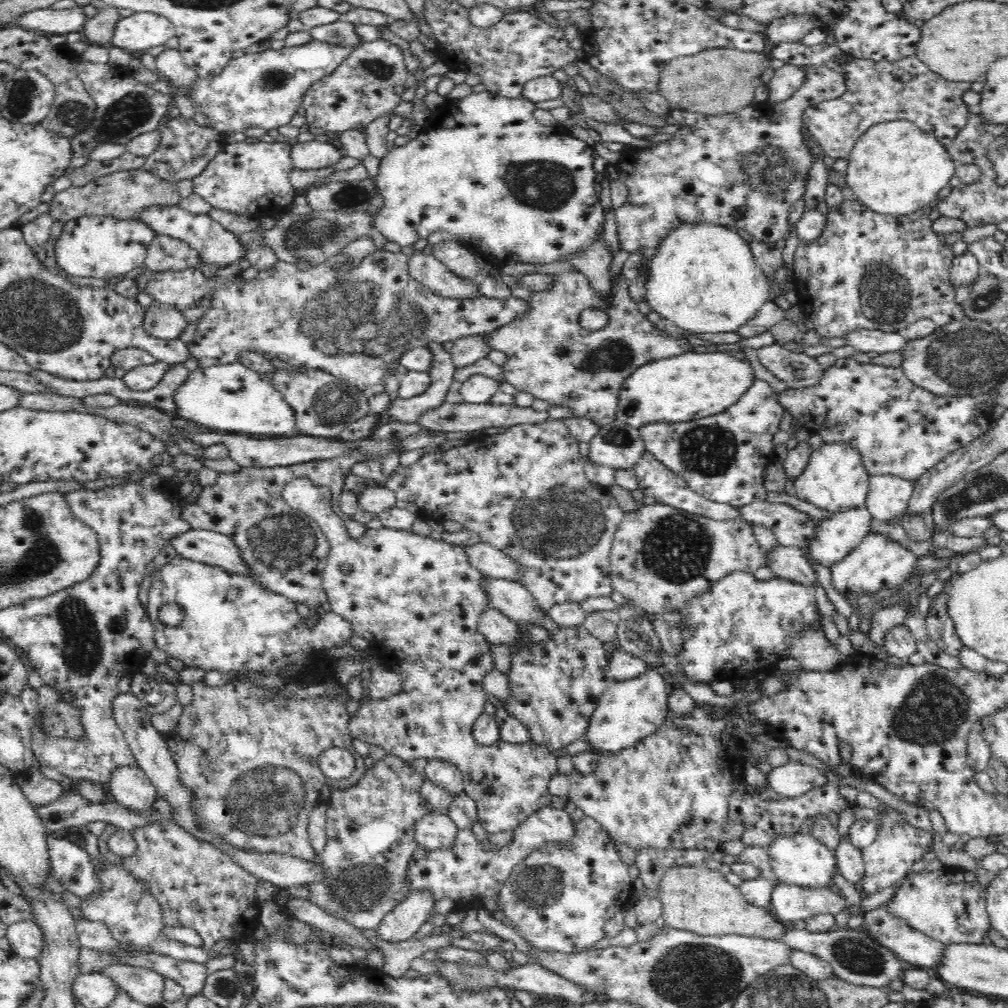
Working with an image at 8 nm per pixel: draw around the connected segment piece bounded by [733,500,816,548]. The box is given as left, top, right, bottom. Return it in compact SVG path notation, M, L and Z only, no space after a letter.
M754 501L734 507L733 512L751 525L772 528L779 544L785 547L808 547L816 534L816 521L786 503Z

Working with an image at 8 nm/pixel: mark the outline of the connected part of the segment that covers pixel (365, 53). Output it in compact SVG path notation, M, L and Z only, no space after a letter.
M380 39L363 42L346 56L346 58L327 77L316 81L304 95L301 105L305 108L306 127L315 126L328 132L344 132L366 126L377 117L390 113L400 102L404 92L407 69L404 65L402 49L388 40Z

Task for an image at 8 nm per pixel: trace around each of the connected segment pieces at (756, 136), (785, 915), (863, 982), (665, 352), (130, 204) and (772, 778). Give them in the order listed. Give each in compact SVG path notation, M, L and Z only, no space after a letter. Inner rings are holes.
M805 67L807 79L804 84L790 94L788 98L781 99L780 102L770 102L769 100L762 103L750 102L744 108L726 114L704 114L690 112L682 109L673 109L671 115L675 118L675 124L678 131L669 136L661 136L656 140L655 146L640 148L630 146L622 152L620 159L615 164L616 177L620 179L630 189L630 196L626 202L626 207L615 210L615 220L617 223L619 240L623 250L628 253L634 253L642 247L656 247L658 239L668 231L670 226L676 226L681 220L704 220L704 222L718 223L720 226L732 226L735 229L745 230L750 235L756 236L761 242L774 246L780 239L784 239L789 234L789 214L790 208L794 202L802 199L805 194L808 178L812 172L812 166L817 158L812 155L810 148L804 142L804 132L802 132L803 114L808 106L816 105L824 100L832 100L844 94L847 90L847 82L839 72L828 67Z
M778 880L773 882L767 908L779 922L788 922L788 920L794 922L795 920L816 916L816 914L829 912L836 915L848 908L848 903L835 888L809 889L808 887L792 885Z
M784 927L782 934L777 937L777 942L786 945L790 949L804 950L812 954L820 955L828 965L832 967L832 973L844 979L850 984L858 986L886 986L896 974L902 974L900 960L897 954L884 946L876 936L861 927L834 927L825 932L809 932Z
M579 270L568 271L554 276L551 289L536 291L529 298L532 302L532 312L516 318L514 322L496 329L489 334L489 343L496 350L507 355L502 368L502 380L512 384L520 392L528 392L534 398L547 400L552 406L562 406L572 412L574 418L588 419L599 427L612 424L617 419L619 392L622 382L639 366L648 364L660 358L670 358L676 354L690 352L690 344L680 337L678 340L658 330L642 315L635 304L628 289L624 276L620 274L613 279L613 293L610 297L600 297L590 288L588 279ZM590 309L602 310L608 321L598 330L584 329L579 318L582 312Z
M128 170L114 172L84 186L71 186L62 193L56 193L50 202L50 210L46 214L54 222L66 223L81 217L113 217L116 219L131 220L148 206L179 205L181 202L177 184L161 180L158 176L143 170Z
M790 758L786 764L774 766L766 774L767 786L780 795L802 795L813 787L825 786L827 782L823 771Z

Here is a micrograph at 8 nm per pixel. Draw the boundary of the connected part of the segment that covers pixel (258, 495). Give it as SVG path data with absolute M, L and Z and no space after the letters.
M348 450L346 453L333 456L330 459L313 459L310 462L292 463L288 466L273 466L272 468L249 469L242 467L239 473L219 473L213 485L207 485L199 494L197 501L191 505L185 504L183 517L192 525L192 529L211 530L227 534L243 551L243 557L248 566L254 570L255 578L262 586L276 594L282 594L294 602L302 602L310 607L322 605L327 598L321 585L322 572L331 551L329 539L316 526L316 521L299 510L292 509L283 502L283 488L289 480L304 477L315 485L326 485L331 492L331 507L339 513L338 496L345 488L345 478L350 468L356 463L365 462L365 452Z

